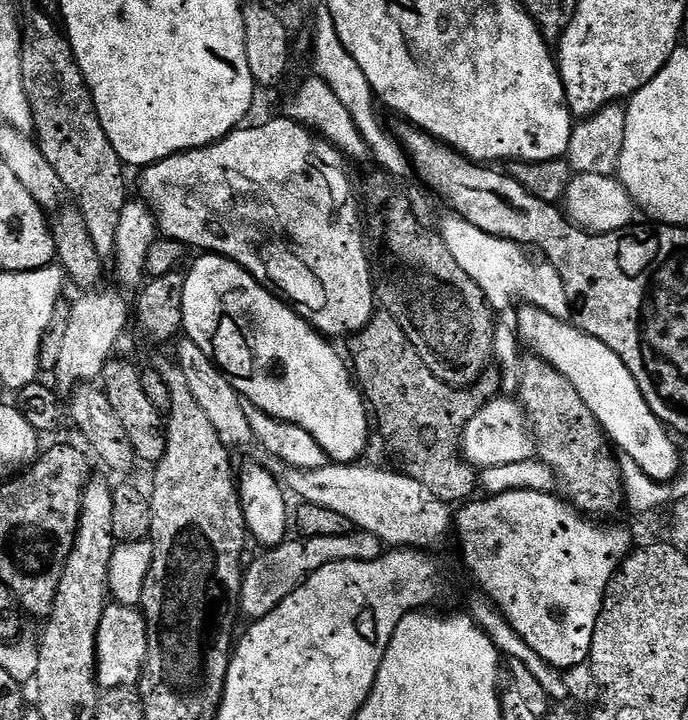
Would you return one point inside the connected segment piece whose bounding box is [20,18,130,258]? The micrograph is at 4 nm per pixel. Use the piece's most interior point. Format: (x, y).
(68, 131)

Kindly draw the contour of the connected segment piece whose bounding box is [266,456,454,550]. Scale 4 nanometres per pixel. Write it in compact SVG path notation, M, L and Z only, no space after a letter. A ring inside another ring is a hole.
M268 456L266 467L268 473L276 479L276 483L287 489L289 493L292 491L297 496L295 498L297 501L314 506L326 506L326 510L334 510L337 514L342 514L342 518L352 523L353 529L374 534L374 538L378 538L381 545L389 549L428 550L431 549L431 544L438 543L447 532L450 532L454 524L454 512L448 509L451 507L445 501L438 498L438 494L431 492L427 486L422 486L422 482L405 476L403 471L387 472L384 468L371 468L370 465L364 463L329 462L318 470L302 470L292 468L278 458Z

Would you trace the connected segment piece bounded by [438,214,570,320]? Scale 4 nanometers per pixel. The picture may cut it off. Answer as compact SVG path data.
M448 214L438 225L438 231L450 254L454 254L454 262L458 262L458 266L462 266L462 270L466 270L466 274L470 274L474 282L478 282L493 309L508 308L515 300L524 300L520 302L541 308L543 312L559 320L569 315L566 286L562 286L562 278L558 278L554 266L546 262L535 264L521 245L513 240L501 240L486 234L478 230L478 226L470 226L470 222L455 214Z

